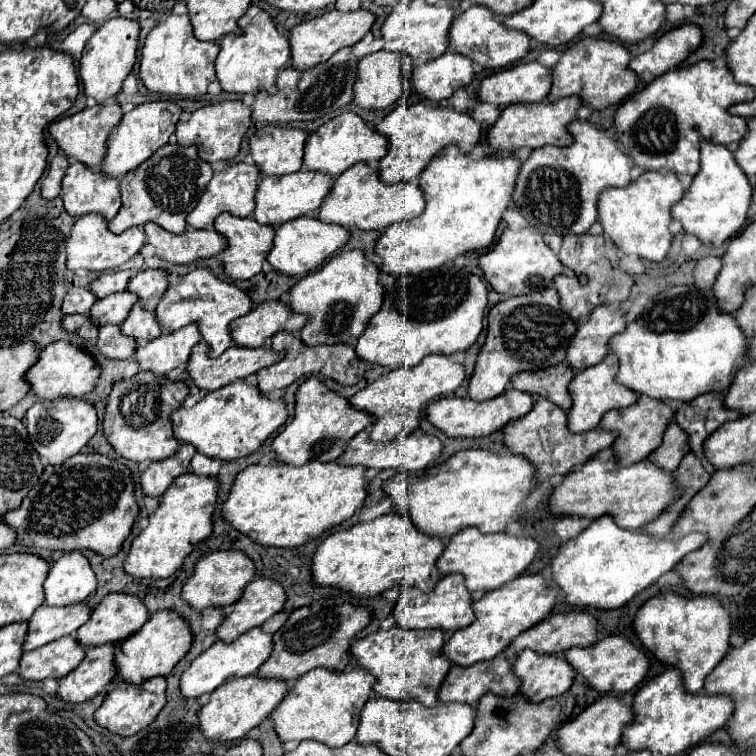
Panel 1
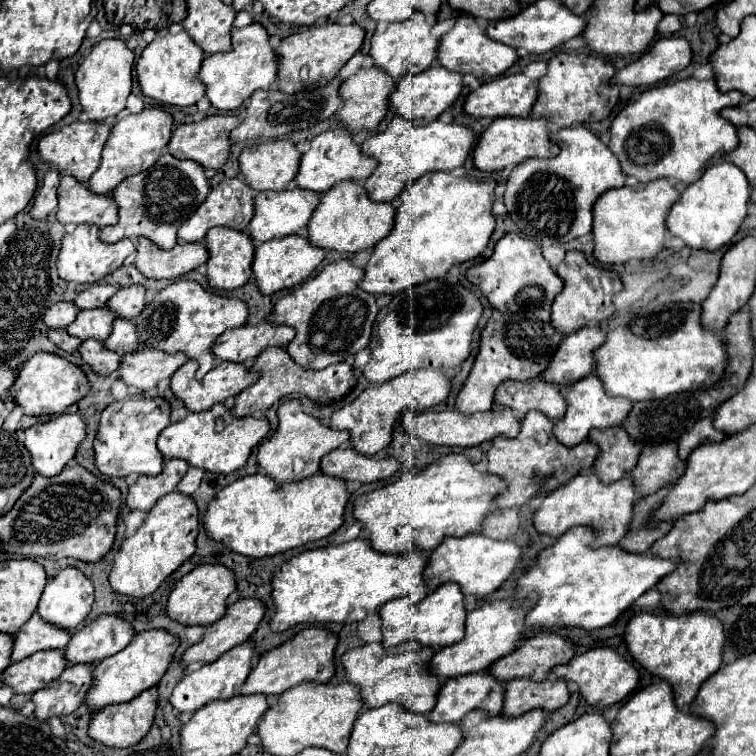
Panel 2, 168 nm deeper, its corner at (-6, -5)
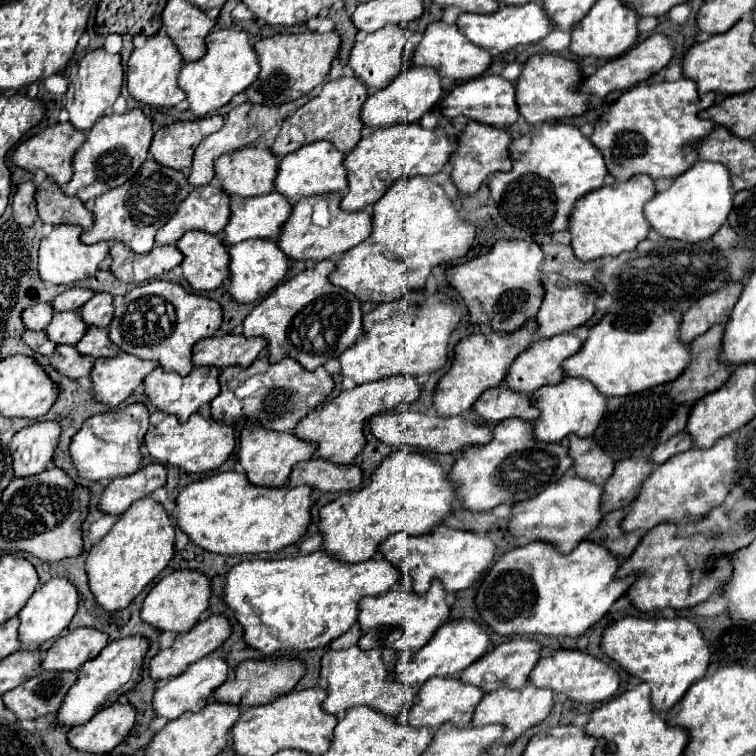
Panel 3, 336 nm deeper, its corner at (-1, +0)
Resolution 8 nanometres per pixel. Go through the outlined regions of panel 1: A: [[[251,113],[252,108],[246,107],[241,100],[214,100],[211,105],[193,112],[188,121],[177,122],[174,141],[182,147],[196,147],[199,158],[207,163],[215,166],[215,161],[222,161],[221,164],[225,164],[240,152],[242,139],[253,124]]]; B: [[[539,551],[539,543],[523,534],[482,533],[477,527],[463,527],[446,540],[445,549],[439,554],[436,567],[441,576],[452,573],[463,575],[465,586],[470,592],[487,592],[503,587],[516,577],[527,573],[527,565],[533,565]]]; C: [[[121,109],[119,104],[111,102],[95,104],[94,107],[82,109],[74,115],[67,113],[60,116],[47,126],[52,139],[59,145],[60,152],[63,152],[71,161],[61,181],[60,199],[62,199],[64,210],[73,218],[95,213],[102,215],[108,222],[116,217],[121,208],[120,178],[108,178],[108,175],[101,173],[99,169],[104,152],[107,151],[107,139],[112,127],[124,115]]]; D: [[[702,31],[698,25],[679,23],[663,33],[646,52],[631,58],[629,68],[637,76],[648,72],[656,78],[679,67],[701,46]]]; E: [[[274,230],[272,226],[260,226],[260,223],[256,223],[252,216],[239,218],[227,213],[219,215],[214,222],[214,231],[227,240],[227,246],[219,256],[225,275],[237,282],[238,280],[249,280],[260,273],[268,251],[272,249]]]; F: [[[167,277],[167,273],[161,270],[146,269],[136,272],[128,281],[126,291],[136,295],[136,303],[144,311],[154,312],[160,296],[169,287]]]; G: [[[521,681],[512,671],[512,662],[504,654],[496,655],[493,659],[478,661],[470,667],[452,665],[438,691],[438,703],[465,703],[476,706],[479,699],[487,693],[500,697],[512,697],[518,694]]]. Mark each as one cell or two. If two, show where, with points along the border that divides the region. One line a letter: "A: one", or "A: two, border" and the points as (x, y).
A: one
B: one
C: two, border (71, 161), (78, 160), (92, 169), (98, 169)
D: one
E: one
F: one
G: one

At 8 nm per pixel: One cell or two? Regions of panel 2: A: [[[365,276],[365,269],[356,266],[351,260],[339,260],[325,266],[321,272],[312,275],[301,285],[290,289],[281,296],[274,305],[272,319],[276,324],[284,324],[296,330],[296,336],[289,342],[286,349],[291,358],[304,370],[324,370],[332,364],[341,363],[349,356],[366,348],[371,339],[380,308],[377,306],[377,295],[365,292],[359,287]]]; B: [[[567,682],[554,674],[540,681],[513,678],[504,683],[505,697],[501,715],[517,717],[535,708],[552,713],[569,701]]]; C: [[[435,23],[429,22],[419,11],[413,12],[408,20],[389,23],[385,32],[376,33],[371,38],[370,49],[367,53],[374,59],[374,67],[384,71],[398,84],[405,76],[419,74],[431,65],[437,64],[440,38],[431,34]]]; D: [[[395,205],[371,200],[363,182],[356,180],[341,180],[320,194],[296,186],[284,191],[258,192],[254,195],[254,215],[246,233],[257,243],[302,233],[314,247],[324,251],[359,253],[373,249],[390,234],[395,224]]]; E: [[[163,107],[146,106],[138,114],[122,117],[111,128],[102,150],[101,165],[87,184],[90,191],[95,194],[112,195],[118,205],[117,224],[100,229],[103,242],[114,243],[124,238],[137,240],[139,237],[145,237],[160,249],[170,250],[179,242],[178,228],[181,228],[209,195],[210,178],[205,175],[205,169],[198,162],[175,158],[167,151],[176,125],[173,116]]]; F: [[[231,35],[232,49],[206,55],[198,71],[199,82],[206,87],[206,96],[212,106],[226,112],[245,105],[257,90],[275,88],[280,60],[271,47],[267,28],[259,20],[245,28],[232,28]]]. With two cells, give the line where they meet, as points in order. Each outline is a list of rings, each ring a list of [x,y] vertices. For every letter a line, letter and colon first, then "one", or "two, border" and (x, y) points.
A: one
B: one
C: one
D: two, border (319, 194), (317, 205), (305, 225), (305, 233)
E: two, border (166, 149), (150, 167), (123, 179), (112, 190), (112, 194)
F: one

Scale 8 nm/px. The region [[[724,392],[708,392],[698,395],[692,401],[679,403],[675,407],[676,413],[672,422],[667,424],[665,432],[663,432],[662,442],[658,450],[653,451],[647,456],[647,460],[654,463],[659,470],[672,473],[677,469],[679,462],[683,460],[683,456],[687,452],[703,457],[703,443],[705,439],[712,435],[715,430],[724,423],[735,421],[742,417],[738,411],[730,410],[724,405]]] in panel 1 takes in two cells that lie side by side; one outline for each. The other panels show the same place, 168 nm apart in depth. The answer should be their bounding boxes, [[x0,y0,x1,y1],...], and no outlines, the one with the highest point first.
[[673,392,742,457],[647,421,690,473]]

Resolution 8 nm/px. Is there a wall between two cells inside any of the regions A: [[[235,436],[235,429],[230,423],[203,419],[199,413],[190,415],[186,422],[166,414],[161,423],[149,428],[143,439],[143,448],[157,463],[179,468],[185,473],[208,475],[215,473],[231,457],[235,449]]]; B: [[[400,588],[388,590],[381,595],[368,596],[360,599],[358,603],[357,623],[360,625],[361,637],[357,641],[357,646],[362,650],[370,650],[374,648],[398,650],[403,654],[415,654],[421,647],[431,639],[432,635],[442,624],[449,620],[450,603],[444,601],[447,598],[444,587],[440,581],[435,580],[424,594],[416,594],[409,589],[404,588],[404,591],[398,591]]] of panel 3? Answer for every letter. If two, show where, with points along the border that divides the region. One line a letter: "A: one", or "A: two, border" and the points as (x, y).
A: one
B: one

